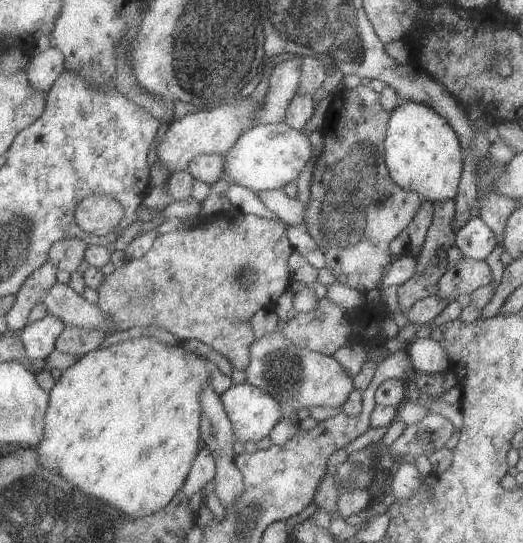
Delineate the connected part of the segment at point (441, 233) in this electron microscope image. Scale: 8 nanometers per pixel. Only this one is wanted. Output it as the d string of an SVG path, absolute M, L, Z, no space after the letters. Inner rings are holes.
M453 200L436 201L432 204L431 221L427 228L420 252L415 259L417 262L415 266L416 272L410 279L397 285L396 288L396 300L402 312L408 311L414 304L418 303L419 300L422 300L424 297L437 294L438 279L451 264L448 259L446 259L446 250L451 245L455 244L455 232L451 228L453 212Z

